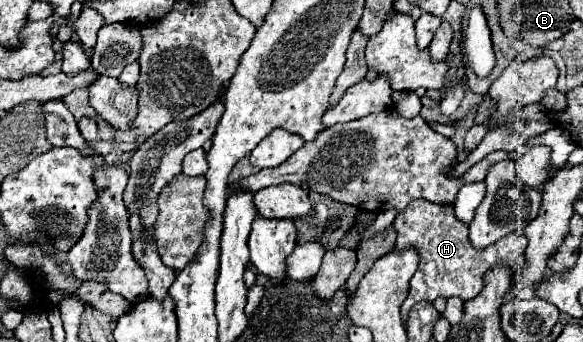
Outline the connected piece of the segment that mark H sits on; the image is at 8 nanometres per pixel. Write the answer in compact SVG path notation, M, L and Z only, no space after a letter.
M415 199L405 211L399 211L393 227L397 231L395 249L417 249L419 253L419 269L411 277L411 287L405 303L401 305L401 319L407 321L407 313L419 301L435 301L437 297L461 297L463 301L475 299L485 283L485 273L491 267L511 267L511 271L519 271L523 265L523 255L527 247L527 239L523 231L513 231L505 235L491 247L483 251L475 249L469 243L469 227L461 219L455 217L453 205L437 205L431 201Z

